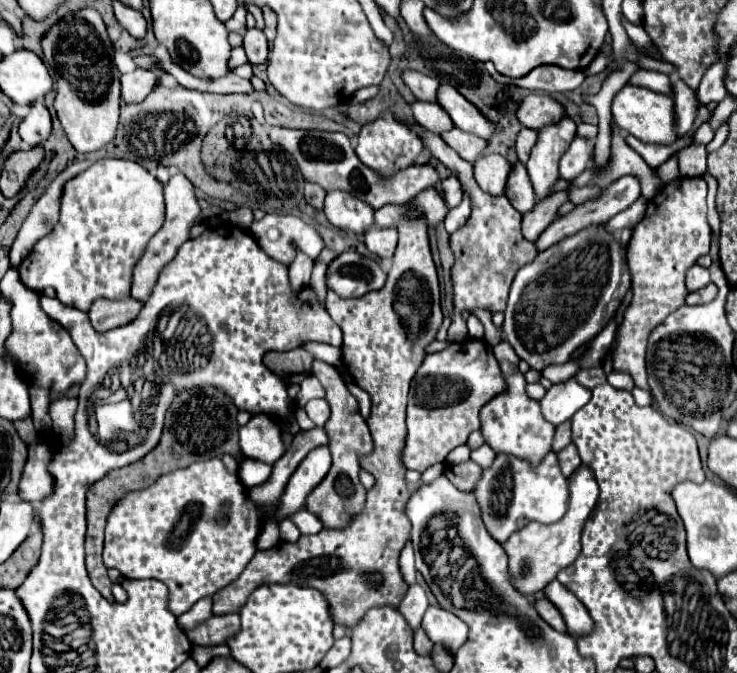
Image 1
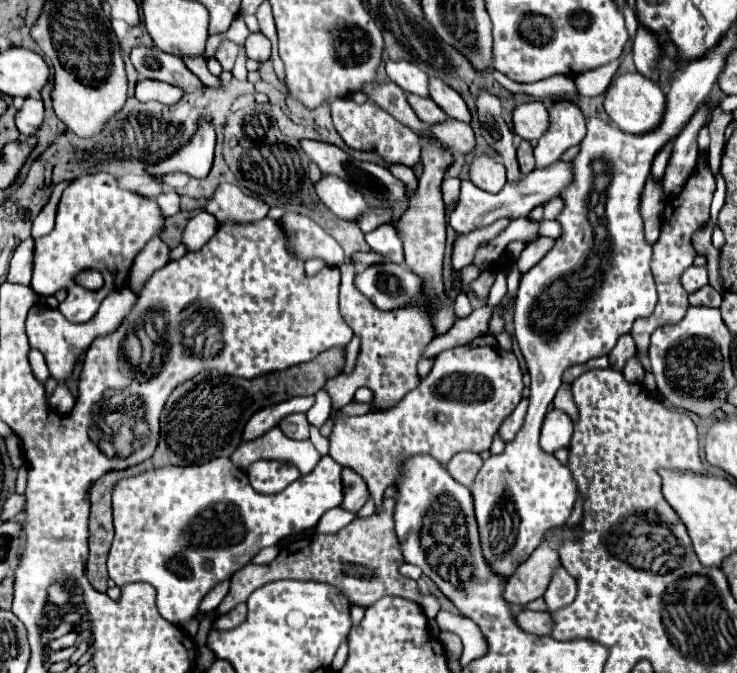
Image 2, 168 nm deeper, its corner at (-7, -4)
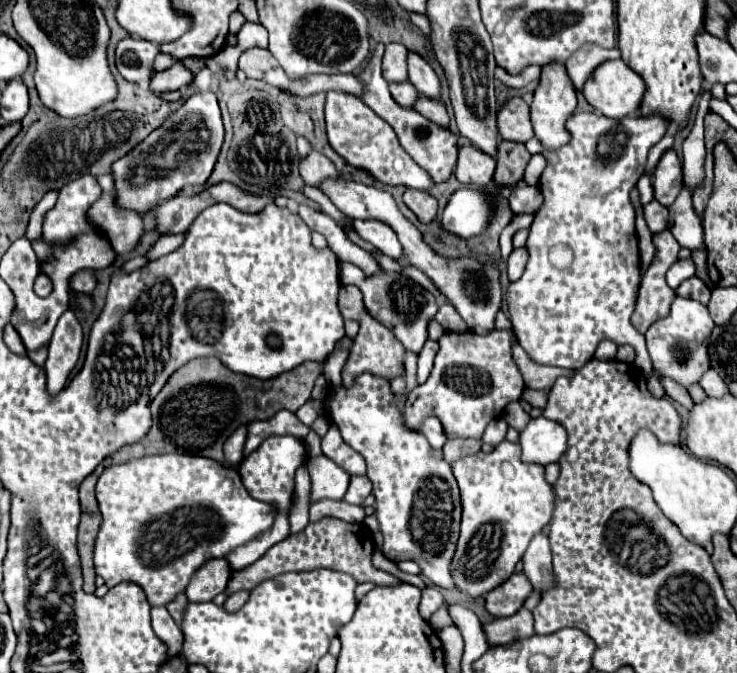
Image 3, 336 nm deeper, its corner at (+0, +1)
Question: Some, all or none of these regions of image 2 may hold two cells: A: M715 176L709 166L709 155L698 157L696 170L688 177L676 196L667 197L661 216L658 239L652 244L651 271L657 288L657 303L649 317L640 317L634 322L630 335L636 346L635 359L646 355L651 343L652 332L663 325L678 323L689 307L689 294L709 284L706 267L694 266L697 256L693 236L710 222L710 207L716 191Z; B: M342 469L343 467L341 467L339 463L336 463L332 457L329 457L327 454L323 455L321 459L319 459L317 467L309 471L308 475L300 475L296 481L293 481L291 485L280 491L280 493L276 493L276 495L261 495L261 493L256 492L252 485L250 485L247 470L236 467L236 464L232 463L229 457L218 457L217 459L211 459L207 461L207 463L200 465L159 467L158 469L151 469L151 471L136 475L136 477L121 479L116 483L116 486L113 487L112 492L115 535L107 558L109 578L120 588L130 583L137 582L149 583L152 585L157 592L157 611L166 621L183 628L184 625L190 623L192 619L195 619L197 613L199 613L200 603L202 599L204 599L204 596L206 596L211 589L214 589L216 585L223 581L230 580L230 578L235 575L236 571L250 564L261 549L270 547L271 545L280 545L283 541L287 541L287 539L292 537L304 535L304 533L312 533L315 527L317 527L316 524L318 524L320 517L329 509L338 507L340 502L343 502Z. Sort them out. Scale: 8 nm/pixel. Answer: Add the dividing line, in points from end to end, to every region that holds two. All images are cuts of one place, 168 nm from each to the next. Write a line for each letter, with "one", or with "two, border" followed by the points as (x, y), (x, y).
A: two, border (693, 265), (680, 277), (681, 286), (688, 294)
B: one

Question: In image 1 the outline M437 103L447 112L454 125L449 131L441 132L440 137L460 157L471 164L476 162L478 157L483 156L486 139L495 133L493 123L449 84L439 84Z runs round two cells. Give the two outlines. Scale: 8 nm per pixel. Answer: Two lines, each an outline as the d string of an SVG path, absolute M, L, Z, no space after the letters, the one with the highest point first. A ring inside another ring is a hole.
M446 83L439 84L437 103L447 112L454 127L483 139L487 139L495 133L493 123L487 120L477 107L470 104L455 87Z
M454 127L449 131L440 133L443 141L452 147L452 149L459 154L460 157L465 158L469 163L476 162L478 157L483 156L487 140L482 137L471 134L468 131Z

